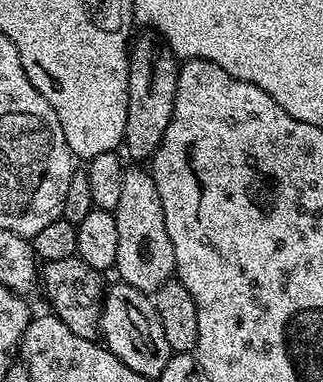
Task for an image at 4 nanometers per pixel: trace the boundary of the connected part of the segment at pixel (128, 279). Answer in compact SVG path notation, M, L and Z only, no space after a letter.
M134 168L138 169L126 169L120 203L116 203L112 211L117 232L114 269L122 276L119 277L121 284L153 295L165 281L175 276L174 248L172 239L168 239L168 227L164 227L164 207L160 203L160 191L156 191L153 176L145 168Z

